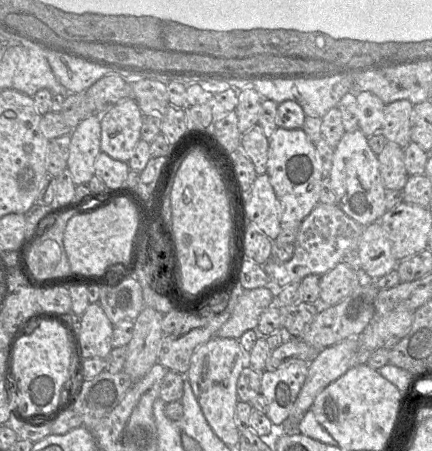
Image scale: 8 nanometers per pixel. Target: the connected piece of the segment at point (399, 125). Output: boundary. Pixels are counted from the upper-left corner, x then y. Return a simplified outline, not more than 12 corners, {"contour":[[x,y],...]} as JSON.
{"contour":[[387,104],[381,133],[403,149],[411,142],[413,104]]}

